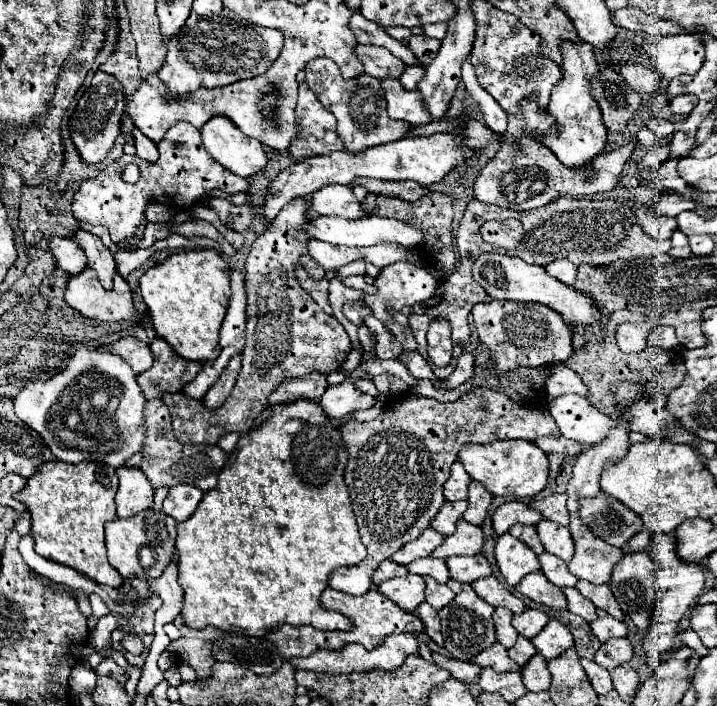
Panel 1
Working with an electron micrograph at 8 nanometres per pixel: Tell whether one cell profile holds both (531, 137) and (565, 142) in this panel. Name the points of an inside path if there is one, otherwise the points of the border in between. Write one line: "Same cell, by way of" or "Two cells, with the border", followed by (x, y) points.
Two cells, with the border (553, 129), (546, 131), (542, 141), (553, 151), (553, 154), (557, 155), (558, 161), (562, 165), (571, 169)

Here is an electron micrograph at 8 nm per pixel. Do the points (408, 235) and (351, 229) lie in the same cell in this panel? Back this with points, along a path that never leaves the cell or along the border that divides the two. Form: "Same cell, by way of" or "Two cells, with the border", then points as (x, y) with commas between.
Same cell, by way of (380, 230)

